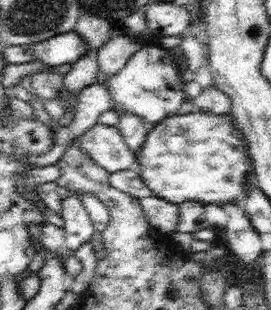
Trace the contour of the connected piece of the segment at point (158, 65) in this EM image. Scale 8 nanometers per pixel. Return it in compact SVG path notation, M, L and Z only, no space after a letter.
M148 41L146 47L128 62L128 66L109 80L109 91L116 102L115 110L130 111L154 125L165 121L169 115L176 115L188 97L187 82L182 74L174 50L166 50L158 43Z

